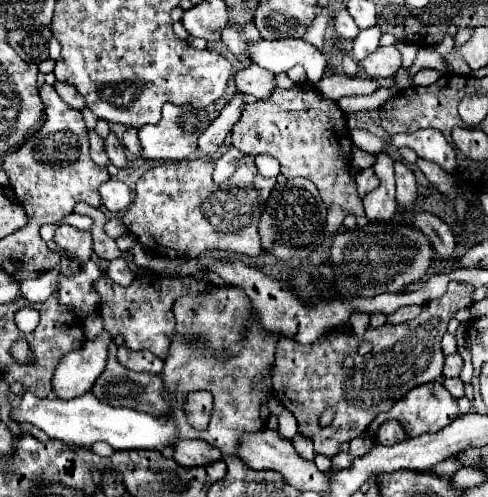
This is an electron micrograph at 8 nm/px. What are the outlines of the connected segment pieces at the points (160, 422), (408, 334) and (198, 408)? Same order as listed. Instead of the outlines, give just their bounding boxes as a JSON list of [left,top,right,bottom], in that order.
[[10,391,176,451],[272,281,472,457],[184,391,212,431]]

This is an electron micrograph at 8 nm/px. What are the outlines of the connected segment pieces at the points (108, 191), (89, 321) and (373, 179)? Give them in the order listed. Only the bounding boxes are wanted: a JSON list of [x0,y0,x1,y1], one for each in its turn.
[[98,179,130,213],[84,313,102,341],[356,167,380,197]]

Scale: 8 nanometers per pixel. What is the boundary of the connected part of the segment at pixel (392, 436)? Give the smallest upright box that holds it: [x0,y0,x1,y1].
[376,421,406,445]

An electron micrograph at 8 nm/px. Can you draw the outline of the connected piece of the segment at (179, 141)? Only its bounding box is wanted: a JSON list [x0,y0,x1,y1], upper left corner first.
[138,103,208,161]

